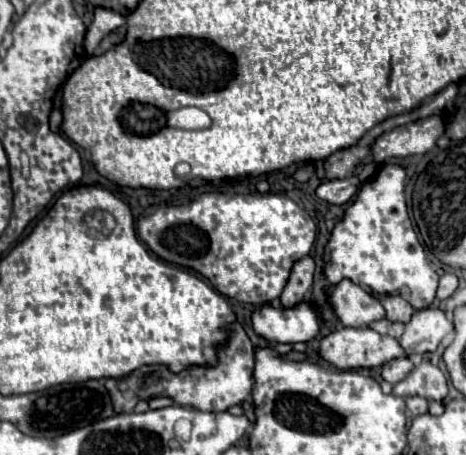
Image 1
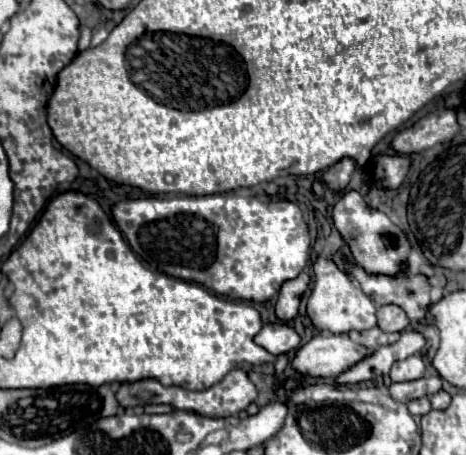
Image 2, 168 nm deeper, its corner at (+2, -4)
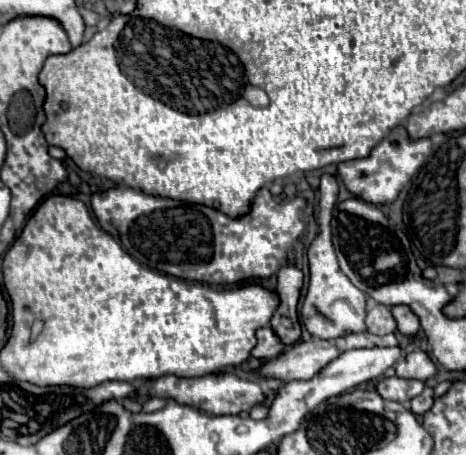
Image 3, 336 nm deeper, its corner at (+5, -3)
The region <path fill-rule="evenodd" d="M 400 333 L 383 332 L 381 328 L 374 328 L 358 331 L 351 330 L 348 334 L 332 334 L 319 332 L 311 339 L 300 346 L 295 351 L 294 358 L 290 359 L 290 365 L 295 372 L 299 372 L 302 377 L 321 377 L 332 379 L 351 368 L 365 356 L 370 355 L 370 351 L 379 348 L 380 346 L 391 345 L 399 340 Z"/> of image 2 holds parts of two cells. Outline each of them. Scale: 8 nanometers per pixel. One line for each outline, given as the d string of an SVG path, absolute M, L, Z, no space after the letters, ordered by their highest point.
M377 326L363 331L351 330L348 332L348 335L355 343L362 345L363 348L370 349L370 351L375 350L380 346L391 345L394 342L397 342L400 337L400 333L398 332L383 332L383 330Z
M319 332L294 355L290 365L302 377L332 379L370 355L370 349L355 343L348 334Z

